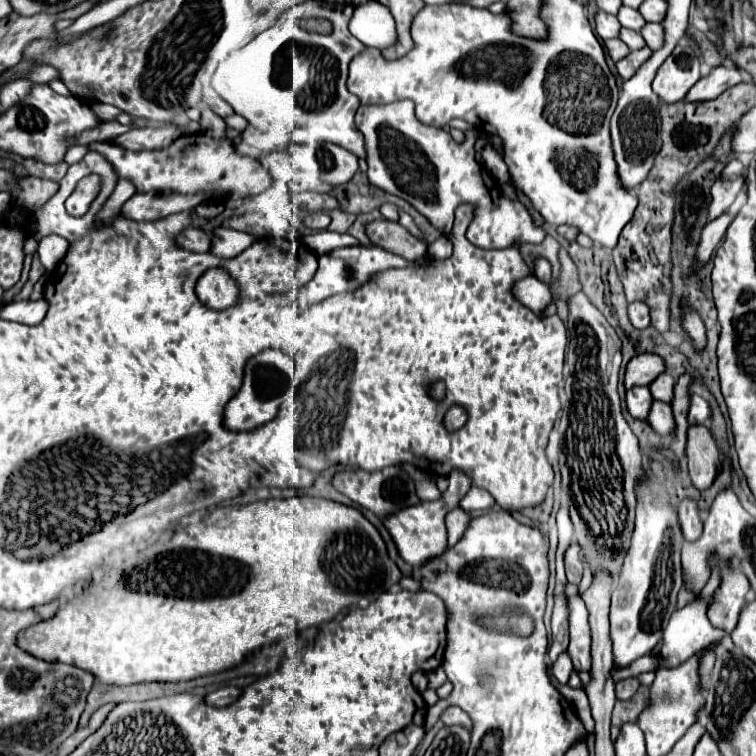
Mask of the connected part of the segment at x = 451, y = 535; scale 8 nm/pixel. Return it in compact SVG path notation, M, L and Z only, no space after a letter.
M455 508L447 514L445 518L445 526L447 526L447 542L449 546L455 546L455 542L463 536L465 528L469 526L469 516L461 510L461 508Z

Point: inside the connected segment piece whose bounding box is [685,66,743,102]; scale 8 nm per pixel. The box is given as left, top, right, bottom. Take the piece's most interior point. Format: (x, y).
(719, 79)

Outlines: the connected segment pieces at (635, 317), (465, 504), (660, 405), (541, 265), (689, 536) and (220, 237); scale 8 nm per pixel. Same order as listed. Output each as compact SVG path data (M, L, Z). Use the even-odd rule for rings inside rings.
M633 302L629 304L629 320L633 328L643 330L649 326L649 308L643 302Z
M473 486L473 488L463 496L463 500L459 502L459 506L461 506L463 510L489 510L489 508L495 506L495 500L493 500L493 496L491 496L487 490Z
M653 402L653 406L649 408L649 416L647 416L649 426L661 434L663 438L669 438L669 434L673 434L675 422L673 422L673 414L671 414L671 406L665 402Z
M539 258L539 260L537 260L537 264L535 264L535 274L537 274L537 278L543 280L543 282L549 282L549 280L551 280L551 266L549 266L549 262L547 262L545 258Z
M683 500L679 504L679 522L681 522L681 532L683 532L683 538L687 542L693 542L701 536L701 520L699 520L699 510L697 510L697 504L693 500Z
M220 226L213 230L213 243L209 252L219 258L233 258L251 246L253 240L255 238L250 234Z

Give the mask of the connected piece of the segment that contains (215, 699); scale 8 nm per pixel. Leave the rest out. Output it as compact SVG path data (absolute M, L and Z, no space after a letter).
M223 686L211 694L207 694L203 698L205 704L209 706L215 706L215 708L223 708L223 706L229 706L231 702L237 700L237 696L241 694L241 688L235 688L235 686Z

